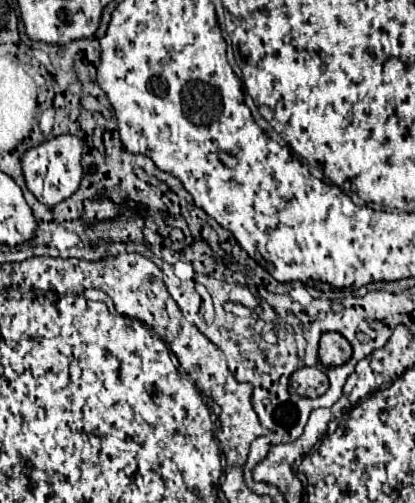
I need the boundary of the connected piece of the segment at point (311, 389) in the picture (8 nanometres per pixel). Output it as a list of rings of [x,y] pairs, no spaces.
[[[314,366],[314,368],[298,368],[292,378],[290,378],[292,384],[296,384],[296,392],[302,396],[302,398],[318,398],[322,396],[326,390],[328,390],[328,376],[322,368]]]

